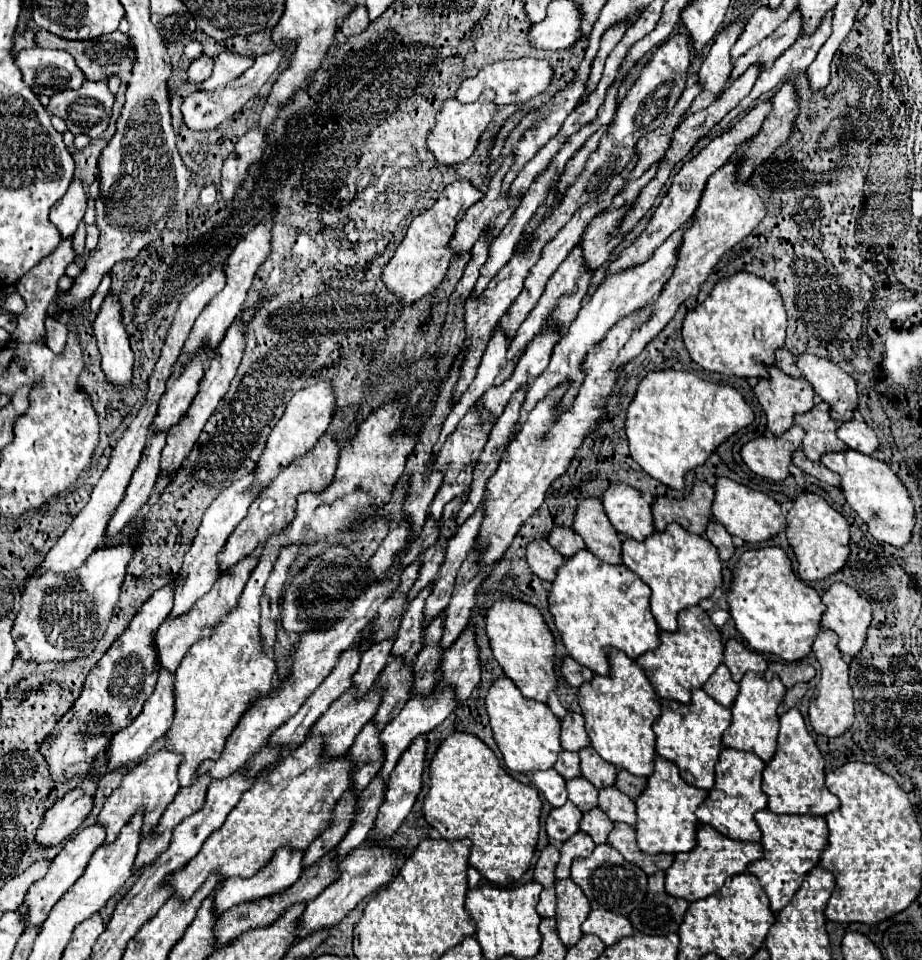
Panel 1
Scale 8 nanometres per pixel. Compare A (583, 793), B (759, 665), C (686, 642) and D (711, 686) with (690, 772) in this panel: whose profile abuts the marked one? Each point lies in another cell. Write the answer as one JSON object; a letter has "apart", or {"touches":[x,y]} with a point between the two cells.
{"A":"apart","B":"apart","C":{"touches":[680,701]},"D":{"touches":[715,699]}}

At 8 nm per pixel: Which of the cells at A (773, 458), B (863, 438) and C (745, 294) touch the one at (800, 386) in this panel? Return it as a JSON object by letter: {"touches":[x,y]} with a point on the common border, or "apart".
{"A":{"touches":[782,435]},"B":"apart","C":{"touches":[768,372]}}

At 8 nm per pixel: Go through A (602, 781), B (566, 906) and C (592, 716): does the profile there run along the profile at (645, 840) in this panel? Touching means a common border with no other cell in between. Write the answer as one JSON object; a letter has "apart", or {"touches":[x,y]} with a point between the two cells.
{"A":"apart","B":"apart","C":{"touches":[654,768]}}

